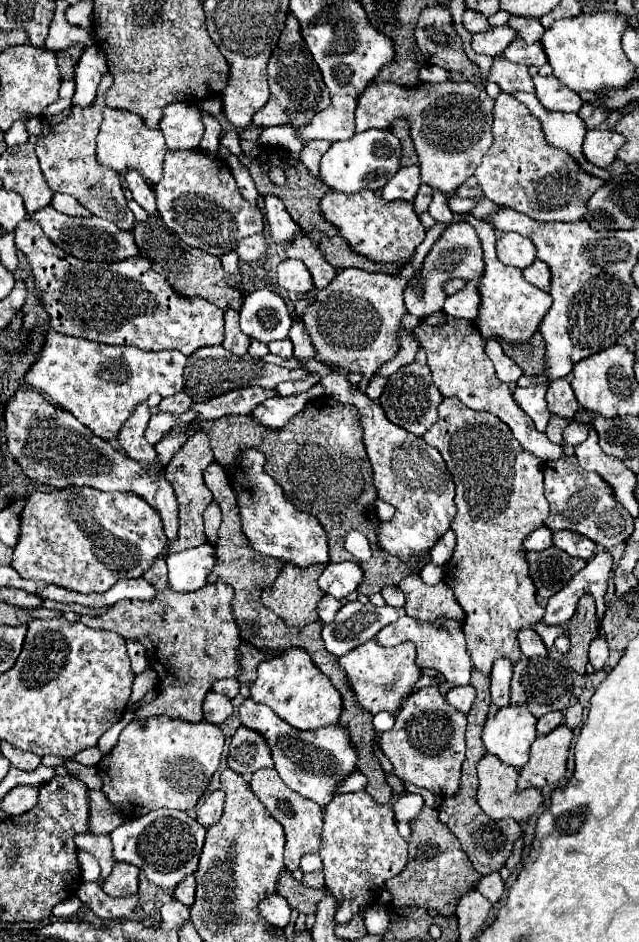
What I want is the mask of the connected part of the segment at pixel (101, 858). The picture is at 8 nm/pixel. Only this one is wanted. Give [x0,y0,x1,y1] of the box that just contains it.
[75,833,115,879]

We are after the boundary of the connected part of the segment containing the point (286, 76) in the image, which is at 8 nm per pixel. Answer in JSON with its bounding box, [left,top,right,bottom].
[253,13,329,127]

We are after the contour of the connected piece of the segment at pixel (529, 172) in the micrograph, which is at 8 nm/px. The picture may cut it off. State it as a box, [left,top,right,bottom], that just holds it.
[473,91,607,221]

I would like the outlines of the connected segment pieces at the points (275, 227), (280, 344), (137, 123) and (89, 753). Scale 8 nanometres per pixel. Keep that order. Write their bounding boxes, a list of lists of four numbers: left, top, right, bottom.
[[265,195,299,243],[269,339,293,359],[93,72,167,185],[73,747,101,765]]

